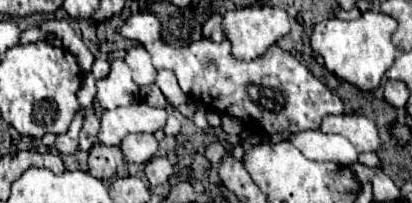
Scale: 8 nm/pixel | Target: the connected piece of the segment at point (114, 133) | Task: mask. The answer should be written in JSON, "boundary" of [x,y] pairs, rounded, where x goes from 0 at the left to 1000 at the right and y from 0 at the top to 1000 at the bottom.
{"boundary":[[[318,512],[308,532],[279,532],[274,552],[255,542],[250,571],[245,571],[240,700],[255,709],[255,719],[289,719],[289,700],[303,680],[303,660],[318,660],[318,650],[376,650],[376,640],[391,640],[400,621],[400,601],[405,601],[405,542],[367,532],[357,512]]]}

